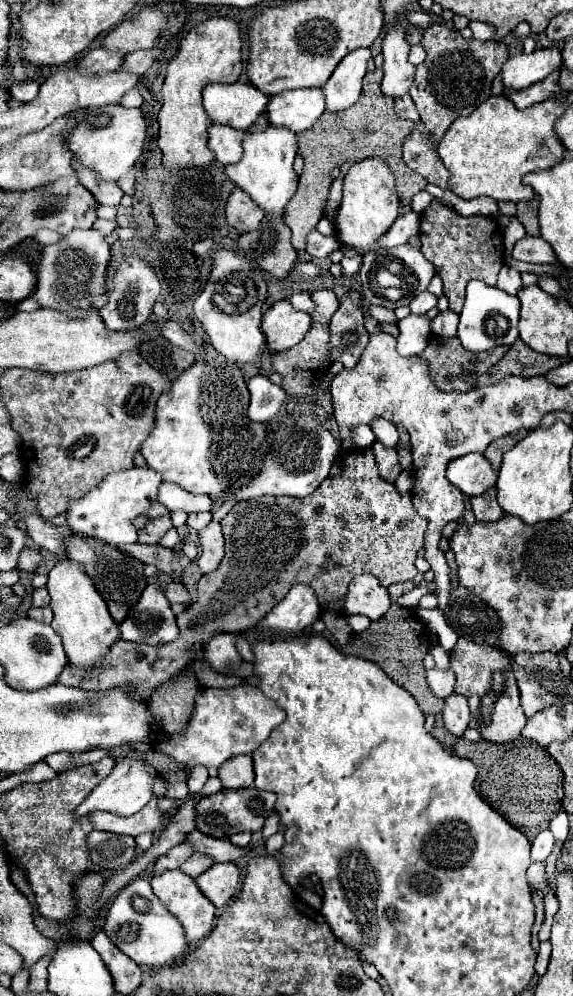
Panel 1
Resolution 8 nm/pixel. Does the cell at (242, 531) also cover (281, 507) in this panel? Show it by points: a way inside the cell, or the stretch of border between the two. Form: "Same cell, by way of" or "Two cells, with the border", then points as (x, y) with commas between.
Same cell, by way of (261, 522)

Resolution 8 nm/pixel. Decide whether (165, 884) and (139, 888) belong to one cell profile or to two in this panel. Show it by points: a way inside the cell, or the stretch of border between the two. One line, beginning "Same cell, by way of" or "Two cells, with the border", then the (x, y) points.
Two cells, with the border (149, 877), (151, 888), (161, 901), (161, 904), (169, 912), (173, 913), (178, 923), (181, 923), (188, 946)

